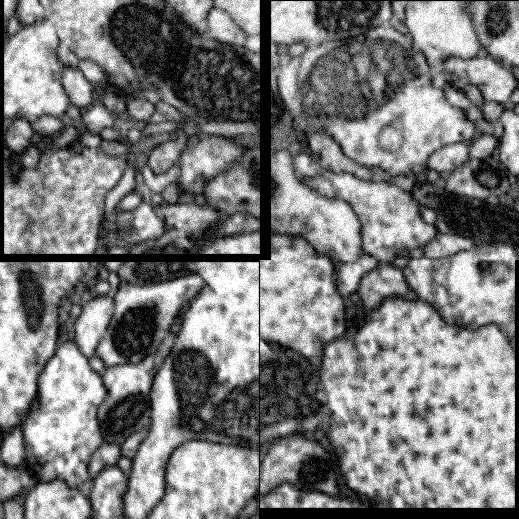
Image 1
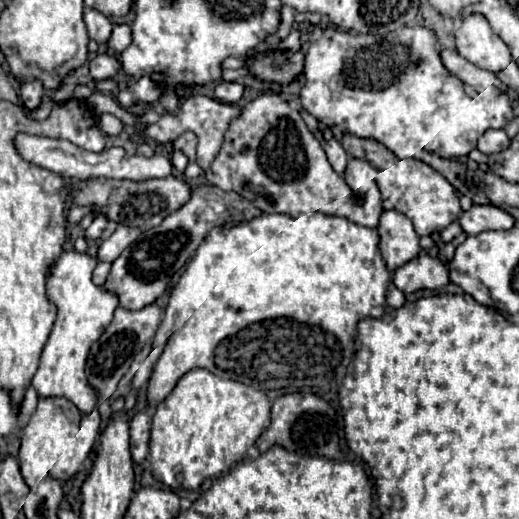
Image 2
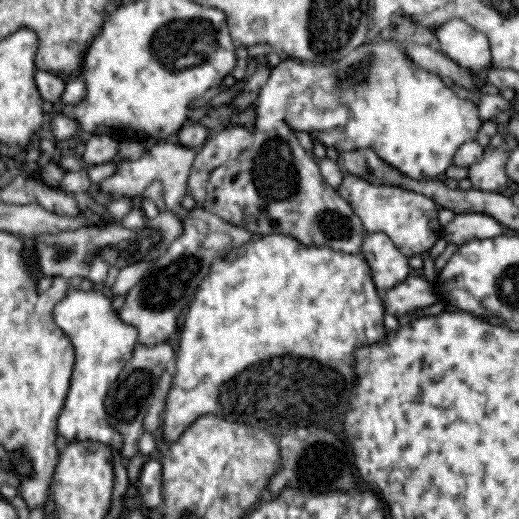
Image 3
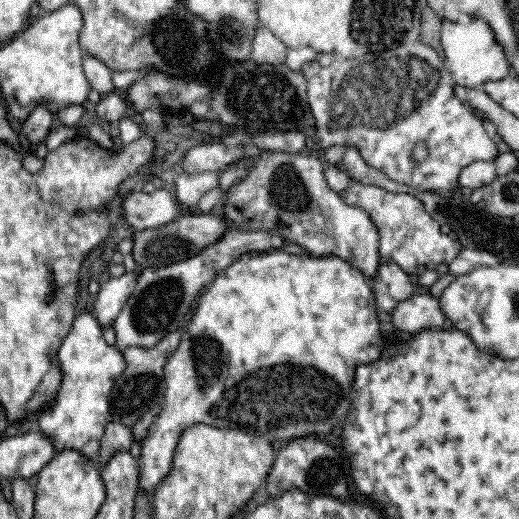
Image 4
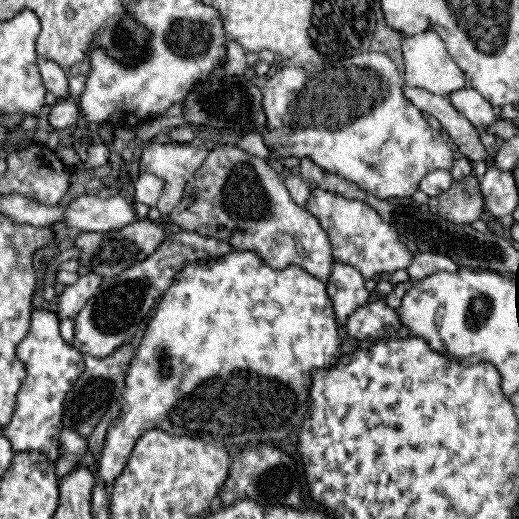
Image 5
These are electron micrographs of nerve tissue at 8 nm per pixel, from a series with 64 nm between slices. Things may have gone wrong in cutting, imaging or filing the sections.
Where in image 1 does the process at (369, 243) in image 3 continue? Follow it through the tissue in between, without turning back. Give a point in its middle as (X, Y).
(359, 261)

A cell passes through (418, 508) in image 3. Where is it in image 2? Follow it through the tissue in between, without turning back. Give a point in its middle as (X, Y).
(459, 414)

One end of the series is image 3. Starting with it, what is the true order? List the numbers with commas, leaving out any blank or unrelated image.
3, 2, 5, 4, 1

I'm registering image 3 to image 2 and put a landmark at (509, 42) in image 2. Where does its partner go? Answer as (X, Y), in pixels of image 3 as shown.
(487, 34)

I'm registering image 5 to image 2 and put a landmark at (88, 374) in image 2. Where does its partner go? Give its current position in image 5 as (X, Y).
(64, 425)

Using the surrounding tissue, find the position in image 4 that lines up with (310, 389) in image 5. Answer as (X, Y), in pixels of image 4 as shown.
(355, 384)

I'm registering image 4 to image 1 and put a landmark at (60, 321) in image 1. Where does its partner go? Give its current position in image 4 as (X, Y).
(76, 297)

